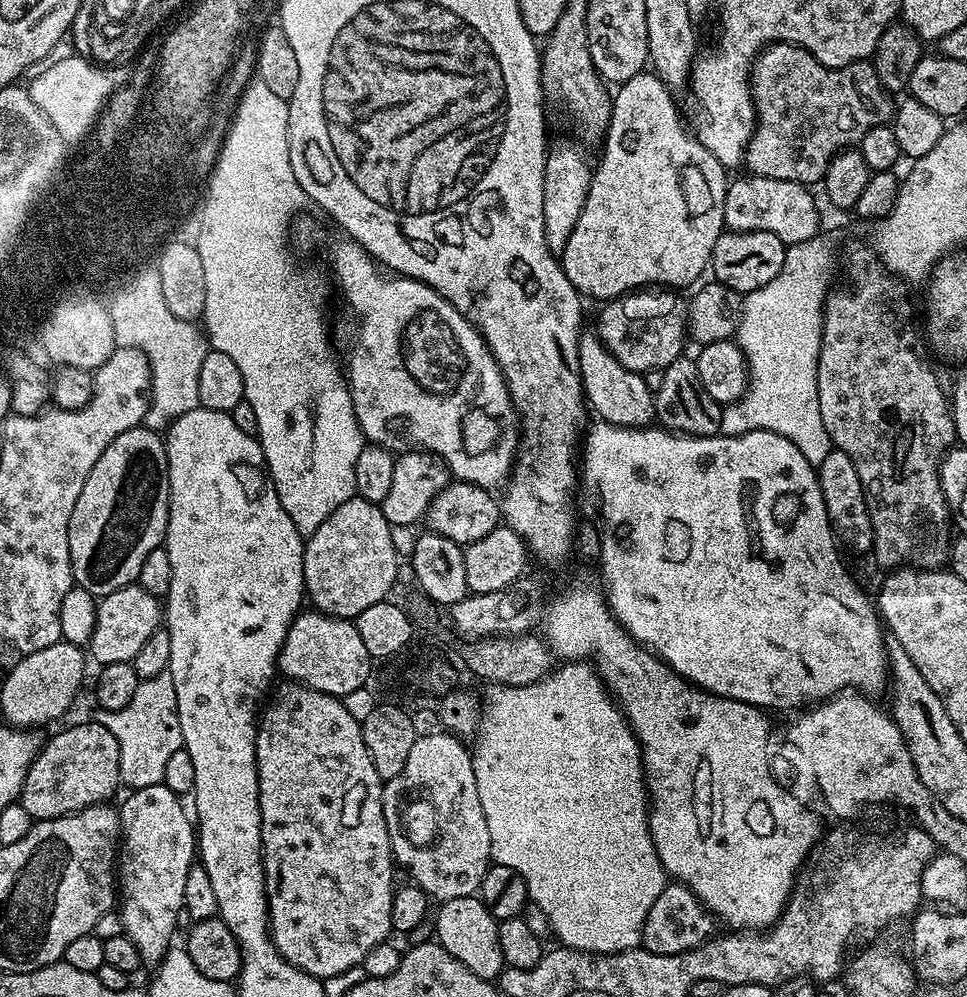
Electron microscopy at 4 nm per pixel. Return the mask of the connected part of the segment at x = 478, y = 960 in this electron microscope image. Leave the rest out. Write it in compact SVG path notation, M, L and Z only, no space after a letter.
M479 895L464 896L445 900L439 905L440 909L435 909L434 920L436 916L436 936L435 939L466 970L473 974L478 974L478 978L483 980L495 981L500 973L504 971L506 965L502 958L502 946L498 946L498 922L486 910L486 906L480 900Z

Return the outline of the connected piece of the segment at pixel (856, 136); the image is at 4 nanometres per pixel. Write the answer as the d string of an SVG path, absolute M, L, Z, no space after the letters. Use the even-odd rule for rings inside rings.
M769 44L752 64L750 99L756 108L756 128L744 152L744 164L754 176L785 180L805 186L823 181L832 157L849 146L859 145L866 130L889 119L889 93L885 92L871 59L850 62L844 68L831 68L796 44Z

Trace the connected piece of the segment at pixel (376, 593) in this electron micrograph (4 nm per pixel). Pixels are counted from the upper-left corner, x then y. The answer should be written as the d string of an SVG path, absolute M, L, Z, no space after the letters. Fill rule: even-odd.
M352 497L338 506L334 513L330 514L329 518L326 518L325 522L322 522L320 526L316 529L314 534L307 537L304 545L303 552L303 580L304 588L309 601L312 600L311 604L317 611L325 612L328 616L336 616L340 619L355 619L362 610L366 610L372 604L376 604L378 601L387 599L391 594L389 594L392 586L395 587L396 576L397 576L397 566L400 563L400 556L396 554L396 546L394 544L394 538L392 536L394 532L392 525L385 518L384 512L381 510L380 506L374 503L366 502L365 499L360 497Z

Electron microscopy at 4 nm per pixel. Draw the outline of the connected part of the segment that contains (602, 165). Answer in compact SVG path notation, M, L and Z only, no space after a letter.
M652 70L634 74L634 78L630 78L626 83L615 89L608 130L602 137L604 153L601 154L600 161L594 164L594 171L591 173L591 180L588 183L588 193L582 206L582 212L578 214L574 230L570 234L562 253L566 278L570 278L570 282L576 287L576 291L580 293L581 297L593 296L594 299L600 300L599 302L607 302L615 300L617 296L627 296L630 292L647 289L649 286L663 286L668 290L684 290L680 288L686 287L687 284L693 283L692 285L695 285L697 283L695 280L703 272L707 273L709 271L714 242L718 242L720 235L726 231L724 203L726 202L726 190L730 183L730 176L718 162L718 158L714 158L714 154L710 154L710 150L706 150L706 146L702 146L689 129L688 132L684 129L684 124L680 121L680 112L676 109L672 96L674 96L673 89L666 87L660 77Z

